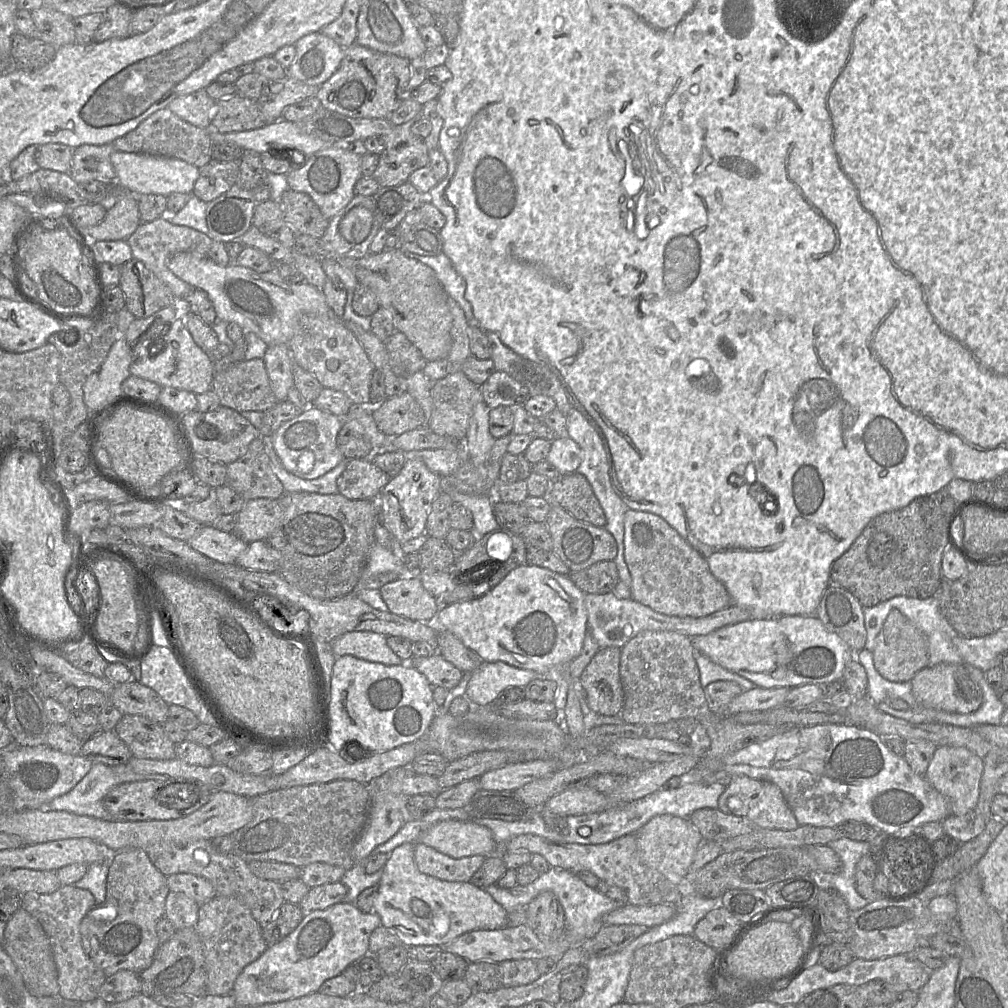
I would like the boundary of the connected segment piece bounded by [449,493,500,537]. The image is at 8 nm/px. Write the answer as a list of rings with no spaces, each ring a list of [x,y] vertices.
[[[449,494],[453,502],[464,505],[472,514],[474,527],[472,532],[477,537],[500,527],[493,511],[494,499],[492,496],[476,496],[468,494]]]

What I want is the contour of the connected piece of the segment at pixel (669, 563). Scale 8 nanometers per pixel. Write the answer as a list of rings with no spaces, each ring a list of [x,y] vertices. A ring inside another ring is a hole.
[[[632,509],[625,513],[624,558],[632,579],[632,599],[655,612],[702,618],[732,605],[725,586],[711,573],[707,561],[656,514]]]

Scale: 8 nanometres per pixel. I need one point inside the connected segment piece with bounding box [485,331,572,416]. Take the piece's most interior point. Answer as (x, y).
(539, 380)

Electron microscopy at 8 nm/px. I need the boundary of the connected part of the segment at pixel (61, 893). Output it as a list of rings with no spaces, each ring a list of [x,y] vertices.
[[[74,885],[61,886],[50,894],[27,893],[22,895],[21,908],[34,916],[43,927],[52,950],[58,972],[59,998],[87,1002],[100,998],[100,990],[106,980],[104,972],[85,953],[80,924],[96,904],[93,894]]]

